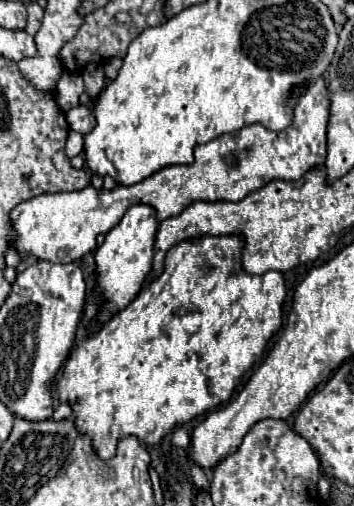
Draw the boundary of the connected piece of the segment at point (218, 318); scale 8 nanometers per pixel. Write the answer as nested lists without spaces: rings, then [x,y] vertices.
[[[227,235],[227,237],[201,237],[201,239],[193,239],[193,241],[183,241],[179,245],[175,245],[173,249],[167,251],[165,255],[165,269],[161,273],[159,279],[151,281],[125,309],[117,311],[107,323],[101,325],[101,329],[97,329],[95,333],[91,333],[91,337],[85,337],[81,343],[77,343],[69,357],[65,359],[63,363],[63,375],[57,383],[57,397],[61,403],[67,403],[71,405],[73,409],[73,425],[77,429],[77,433],[81,435],[89,435],[91,439],[91,445],[95,449],[95,453],[99,455],[99,459],[103,461],[109,461],[111,457],[115,457],[117,453],[117,443],[119,439],[123,437],[137,437],[139,441],[143,441],[145,445],[153,447],[157,445],[167,433],[171,433],[177,425],[183,425],[183,423],[189,423],[191,419],[199,417],[199,415],[205,415],[217,407],[223,407],[229,397],[233,395],[237,383],[241,381],[243,373],[247,369],[253,367],[253,363],[263,355],[271,335],[281,327],[281,307],[283,307],[283,301],[285,301],[285,281],[283,281],[283,275],[277,273],[277,271],[267,271],[263,275],[249,275],[241,269],[241,258],[244,241],[239,235]]]

